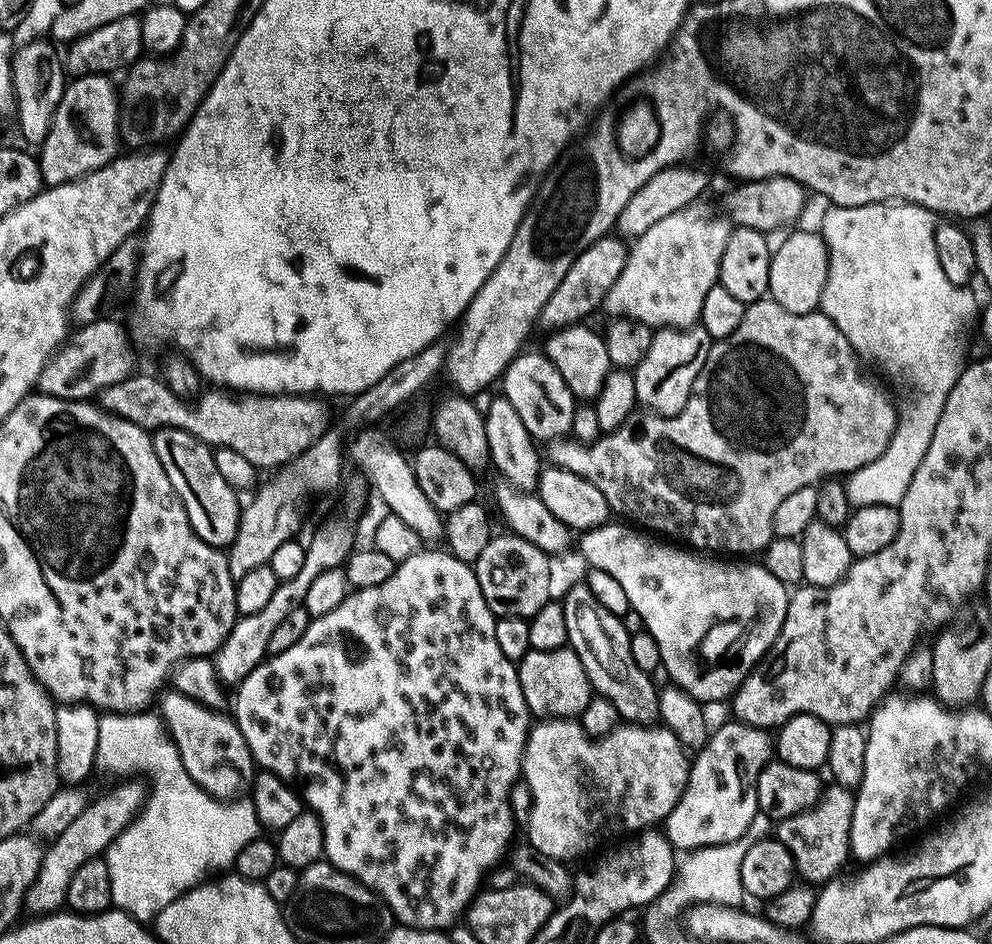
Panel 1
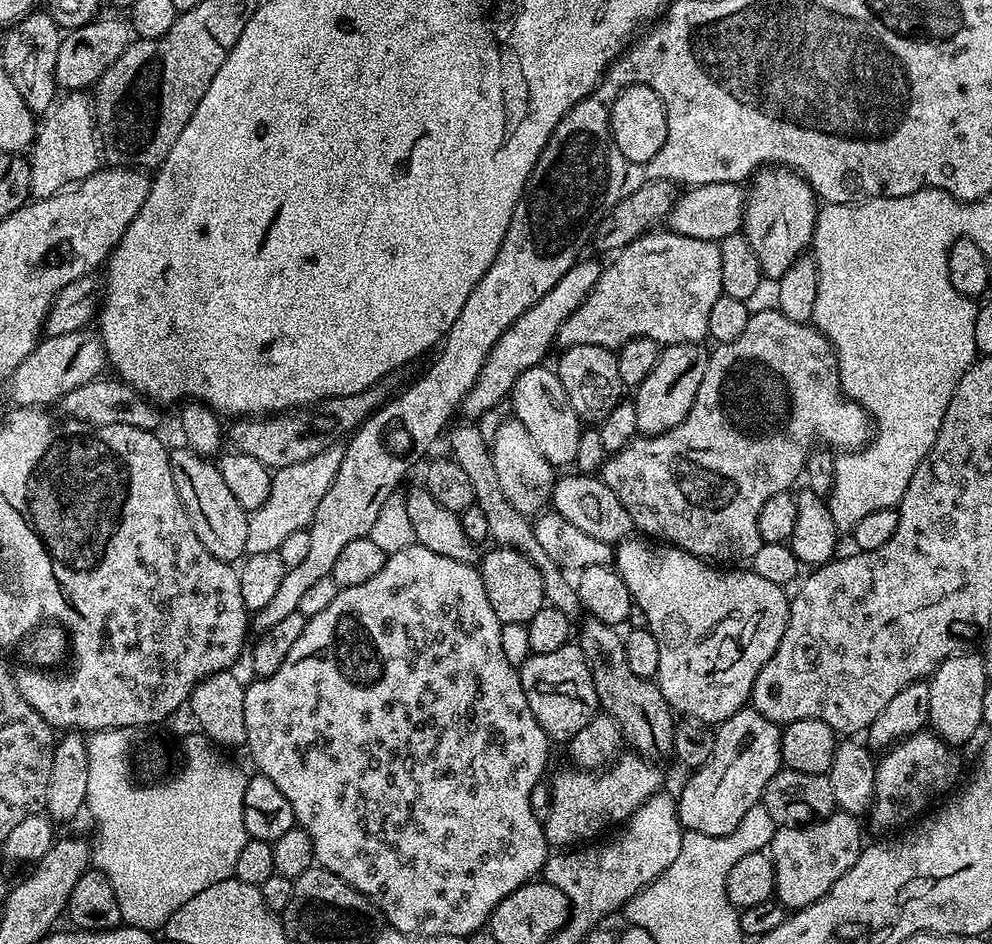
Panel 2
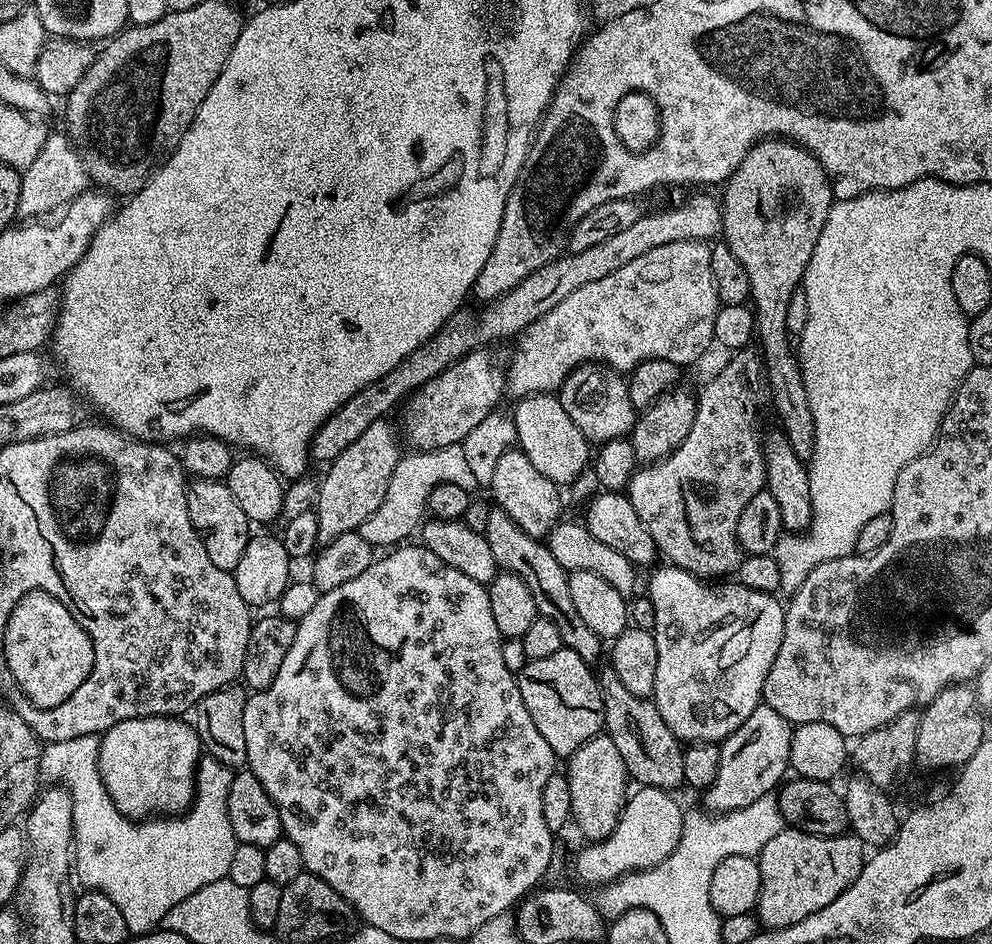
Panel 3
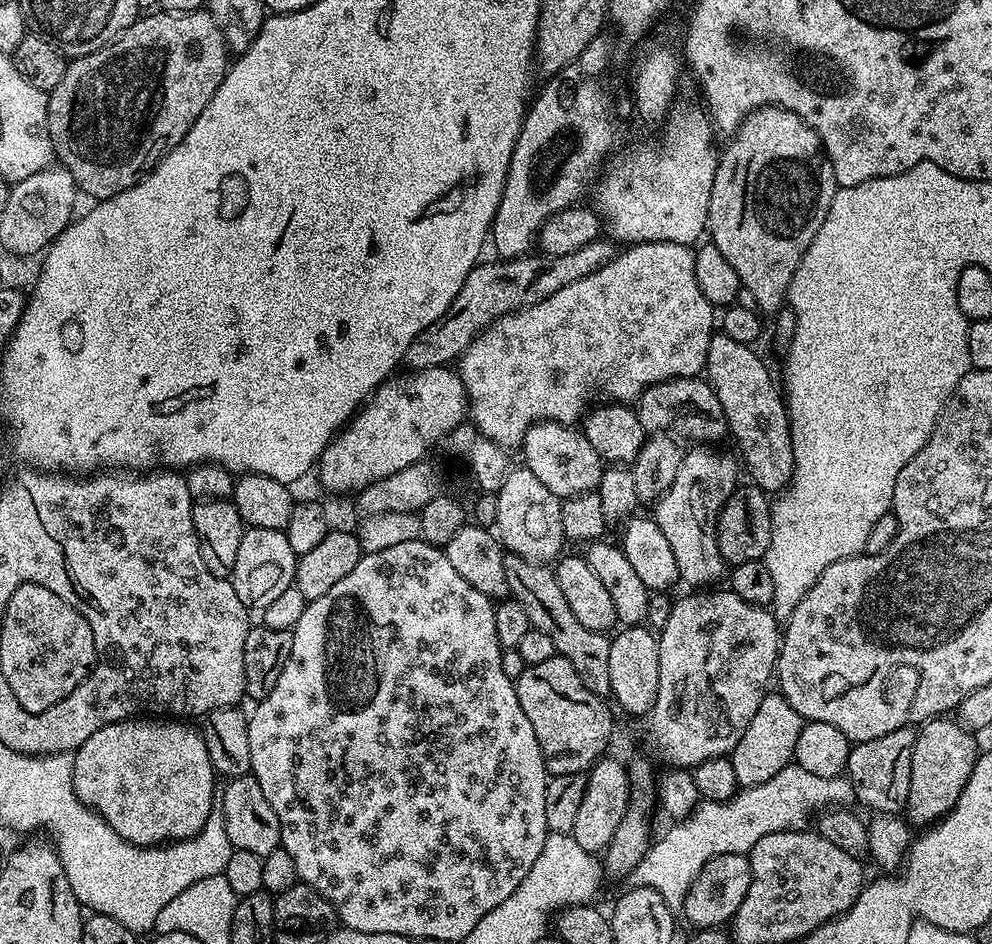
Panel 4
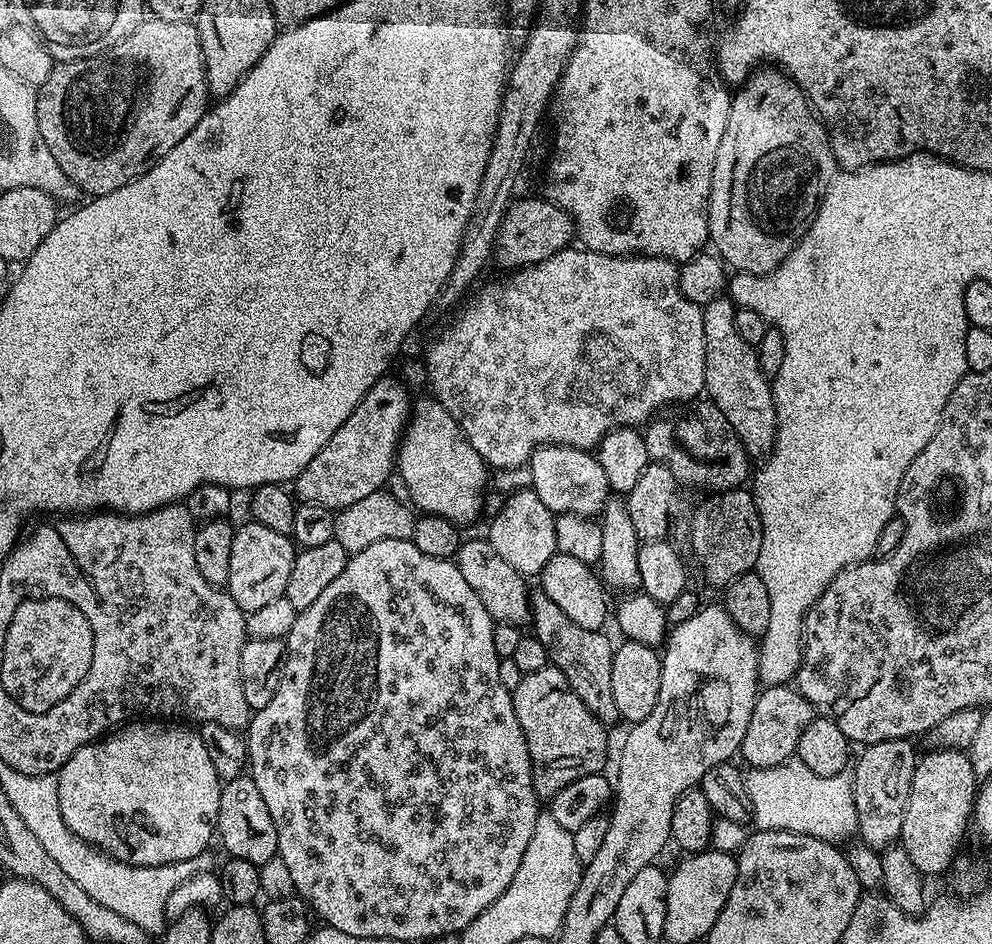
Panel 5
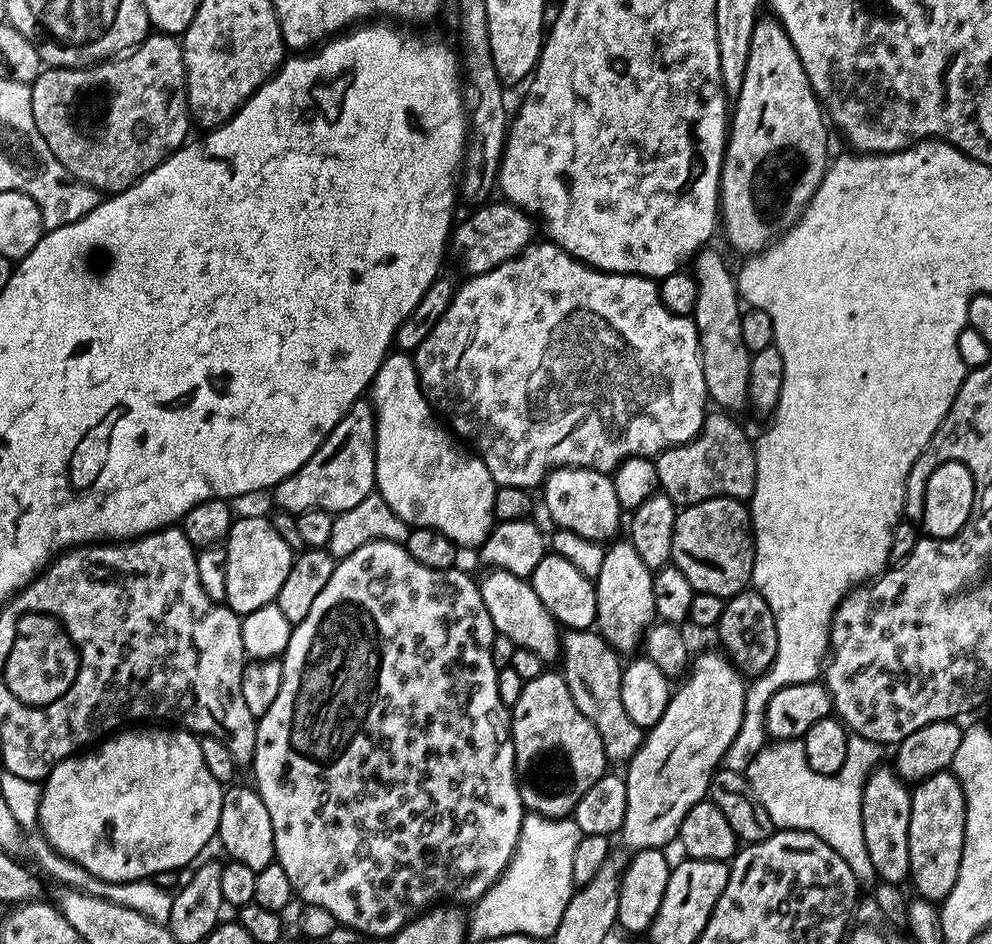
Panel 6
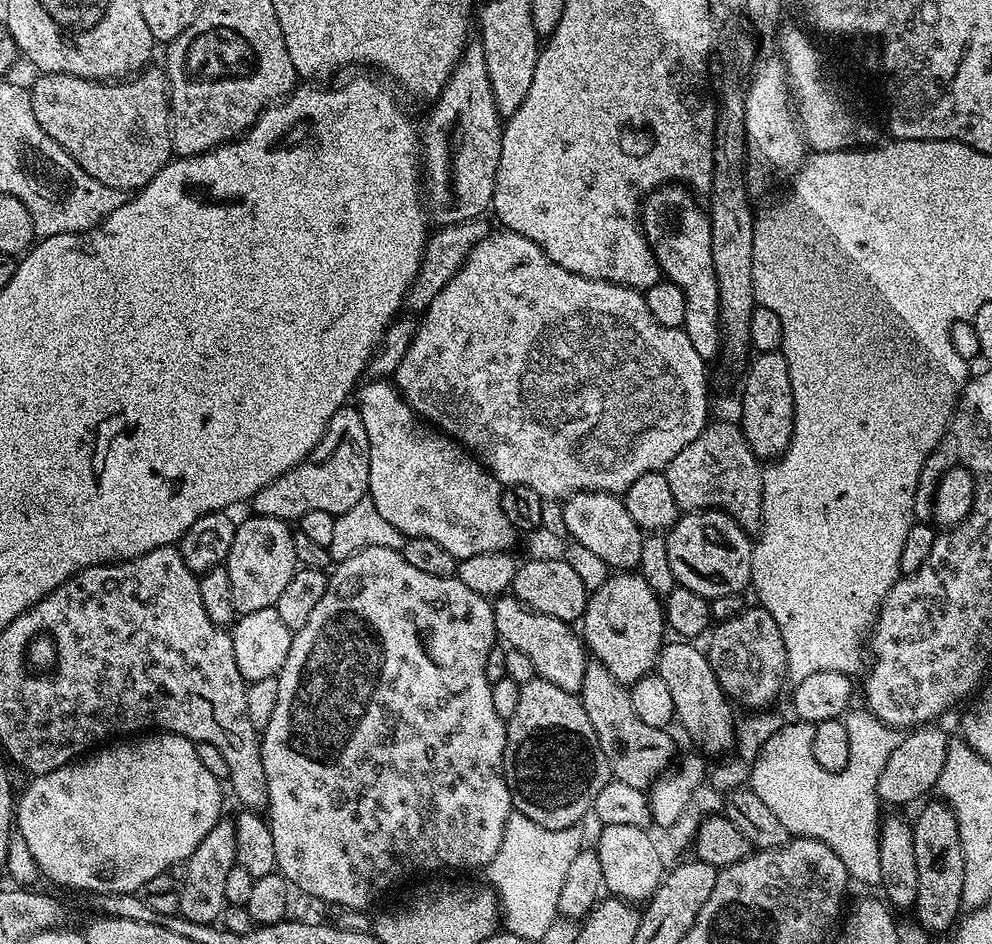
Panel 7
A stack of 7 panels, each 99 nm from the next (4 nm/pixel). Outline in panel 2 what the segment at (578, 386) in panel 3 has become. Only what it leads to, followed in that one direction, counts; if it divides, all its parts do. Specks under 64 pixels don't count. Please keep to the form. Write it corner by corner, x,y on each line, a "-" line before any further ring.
575,344
561,351
560,361
554,364
554,371
570,398
570,406
578,413
581,421
588,426
603,424
608,415
622,402
620,396
626,386
618,374
617,353
611,348

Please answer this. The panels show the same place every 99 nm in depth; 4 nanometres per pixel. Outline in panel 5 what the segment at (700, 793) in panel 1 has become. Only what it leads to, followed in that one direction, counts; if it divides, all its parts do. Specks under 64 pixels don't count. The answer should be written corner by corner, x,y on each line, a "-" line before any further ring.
774,684
765,687
757,695
754,702
754,714
750,714
750,726
746,726
746,738
742,745
742,757
753,769
769,768
784,764
787,760
793,759
798,746
798,738
802,738
802,730
810,726
810,722
817,719
818,713
812,704
797,690
788,684

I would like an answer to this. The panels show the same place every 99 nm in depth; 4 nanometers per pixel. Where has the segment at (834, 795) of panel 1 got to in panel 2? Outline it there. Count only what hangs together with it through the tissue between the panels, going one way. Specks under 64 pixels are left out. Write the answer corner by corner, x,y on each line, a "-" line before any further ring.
839,810
815,824
780,826
772,836
770,855
776,879
775,899
785,909
805,908
822,898
858,862
862,851
860,844
861,821
848,812

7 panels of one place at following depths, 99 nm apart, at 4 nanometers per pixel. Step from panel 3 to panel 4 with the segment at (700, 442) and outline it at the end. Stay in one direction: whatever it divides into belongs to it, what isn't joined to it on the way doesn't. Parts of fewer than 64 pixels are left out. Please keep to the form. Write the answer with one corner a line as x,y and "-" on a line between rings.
712,448
685,451
684,460
678,466
678,474
674,474
670,490
663,492
660,499
655,501
655,522
666,536
666,542
670,542
670,550
678,562
678,574
683,583
716,586
723,576
725,579
726,565
716,541
716,519
724,503
738,487
738,460
729,452
715,452

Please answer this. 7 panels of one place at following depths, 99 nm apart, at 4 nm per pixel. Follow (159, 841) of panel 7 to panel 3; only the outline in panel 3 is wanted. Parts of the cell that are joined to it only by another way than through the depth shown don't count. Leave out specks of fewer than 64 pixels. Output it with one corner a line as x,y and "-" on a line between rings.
143,716
110,726
100,736
96,769
114,806
133,822
157,814
183,814
196,799
196,765
202,745
195,727
175,716

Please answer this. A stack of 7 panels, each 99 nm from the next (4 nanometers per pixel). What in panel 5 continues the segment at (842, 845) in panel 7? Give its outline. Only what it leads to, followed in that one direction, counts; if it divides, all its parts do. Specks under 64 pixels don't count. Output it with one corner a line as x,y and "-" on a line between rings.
793,758
778,766
755,769
751,774
750,804
757,829
797,832
834,845
839,845
840,840
851,841
857,835
858,814
854,810
851,771
822,778

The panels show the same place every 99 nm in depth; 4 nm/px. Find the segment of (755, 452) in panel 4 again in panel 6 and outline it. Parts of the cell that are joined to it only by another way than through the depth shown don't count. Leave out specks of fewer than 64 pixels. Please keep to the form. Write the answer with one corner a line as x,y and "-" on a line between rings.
701,250
696,253
696,307
694,319
696,333
700,339
700,361
702,374
706,378
708,399
717,409
736,410
748,404
748,383
752,353
746,342
742,342
742,297
737,281
728,273
724,260
716,252

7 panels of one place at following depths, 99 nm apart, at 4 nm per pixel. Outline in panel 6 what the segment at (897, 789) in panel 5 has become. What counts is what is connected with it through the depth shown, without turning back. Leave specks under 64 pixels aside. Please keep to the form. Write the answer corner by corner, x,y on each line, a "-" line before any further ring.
877,766
868,776
862,790
862,834
866,837
866,854
874,862
877,877
885,884
903,885
910,876
910,802
909,785
900,779
895,767

